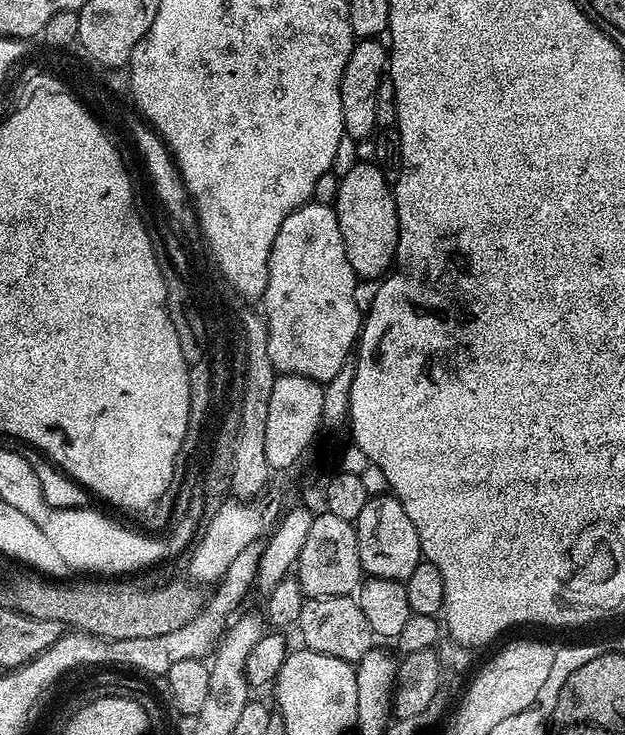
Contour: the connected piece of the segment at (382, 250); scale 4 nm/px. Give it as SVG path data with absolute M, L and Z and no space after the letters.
M358 162L350 174L339 177L340 185L336 195L336 217L346 246L346 258L356 271L357 277L376 280L383 277L393 267L400 231L398 230L398 210L393 185L384 177L379 163Z

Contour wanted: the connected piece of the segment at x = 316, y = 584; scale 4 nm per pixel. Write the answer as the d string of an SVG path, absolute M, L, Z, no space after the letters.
M326 510L321 511L321 516L319 513L312 521L310 534L306 538L306 546L302 546L302 554L296 561L294 576L300 581L300 589L304 591L305 597L324 600L328 596L352 596L362 583L360 555L356 545L356 529L353 521L334 518L334 514Z

